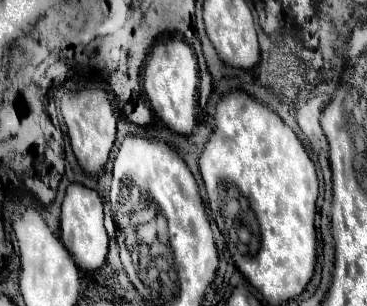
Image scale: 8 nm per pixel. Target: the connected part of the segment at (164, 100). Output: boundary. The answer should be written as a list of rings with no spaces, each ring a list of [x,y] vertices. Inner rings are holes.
[[[167,37],[153,45],[145,57],[143,65],[143,89],[149,97],[153,111],[177,133],[189,135],[197,125],[197,87],[199,87],[199,67],[193,47],[183,39]]]

